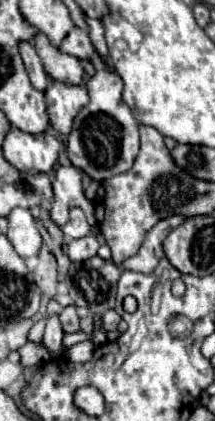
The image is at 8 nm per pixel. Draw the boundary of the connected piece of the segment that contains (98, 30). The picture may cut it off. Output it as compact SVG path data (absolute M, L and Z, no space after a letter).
M90 17L86 21L90 25L90 39L92 39L96 51L100 55L104 55L104 61L108 63L108 47L104 43L104 27L102 27L102 21L100 19L90 19Z

